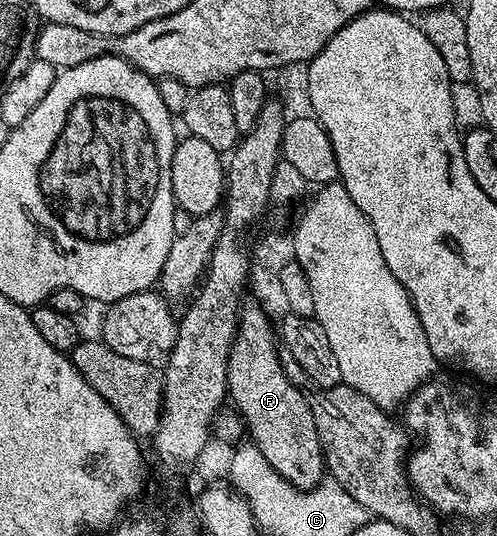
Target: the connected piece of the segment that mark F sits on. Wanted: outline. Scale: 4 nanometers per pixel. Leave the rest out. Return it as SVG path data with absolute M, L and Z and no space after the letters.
M242 306L241 316L237 319L237 335L233 338L231 353L227 361L227 385L229 386L228 398L231 403L233 399L234 403L232 406L247 426L248 436L259 449L259 453L267 457L271 469L275 469L279 477L283 477L300 491L309 491L312 487L319 486L321 480L326 478L327 468L319 433L315 429L315 417L311 413L311 405L306 392L295 386L283 369L279 339L275 334L274 324L261 306Z

